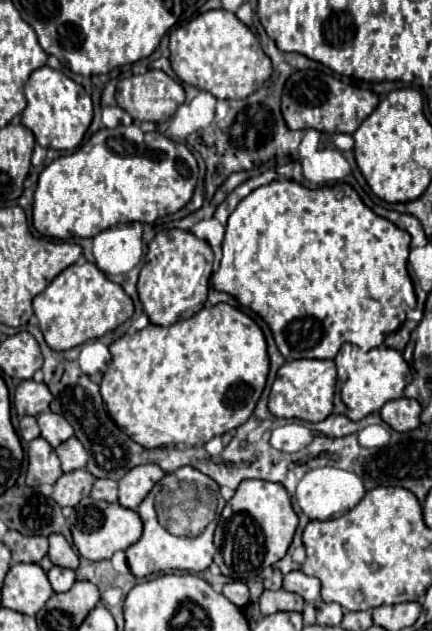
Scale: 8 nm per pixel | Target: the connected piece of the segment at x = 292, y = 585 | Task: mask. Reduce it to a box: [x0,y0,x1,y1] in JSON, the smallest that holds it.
[283,570,321,602]

